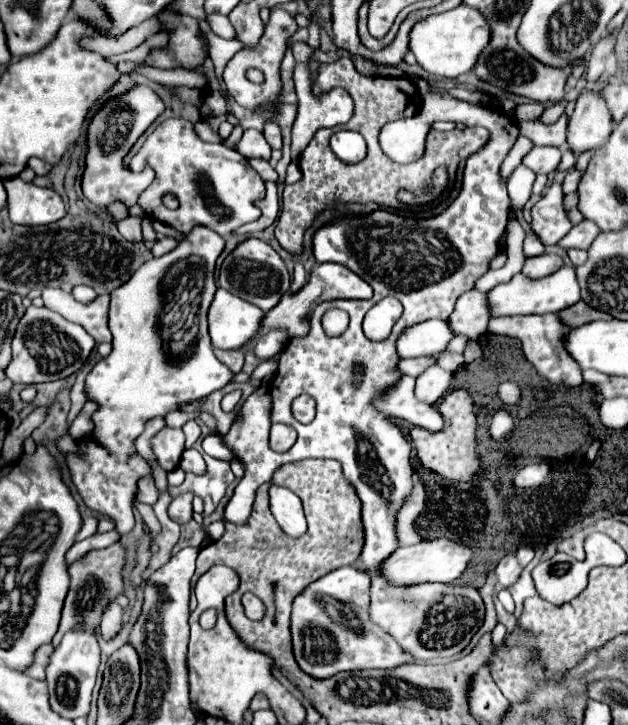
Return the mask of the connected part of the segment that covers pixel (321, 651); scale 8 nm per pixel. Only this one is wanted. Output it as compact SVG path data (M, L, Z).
M343 566L307 586L293 602L293 652L299 668L313 678L331 678L345 670L395 668L411 662L387 632L369 620L369 574Z

